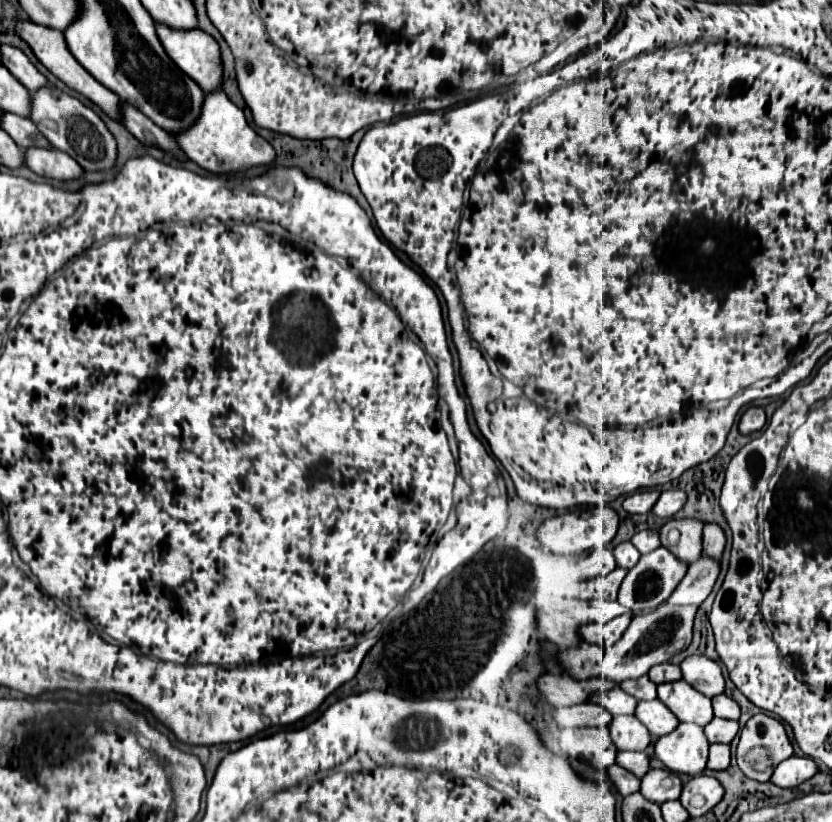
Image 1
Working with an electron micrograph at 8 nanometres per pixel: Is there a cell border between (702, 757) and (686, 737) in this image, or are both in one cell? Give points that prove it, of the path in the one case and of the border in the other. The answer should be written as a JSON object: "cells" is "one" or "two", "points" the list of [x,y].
{"cells":"one","points":[[699,759]]}

